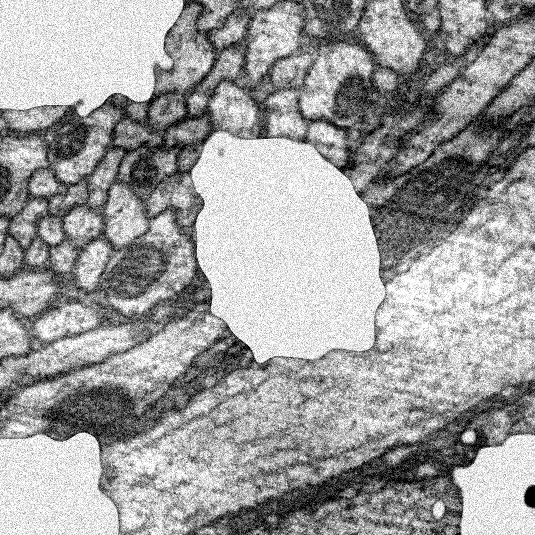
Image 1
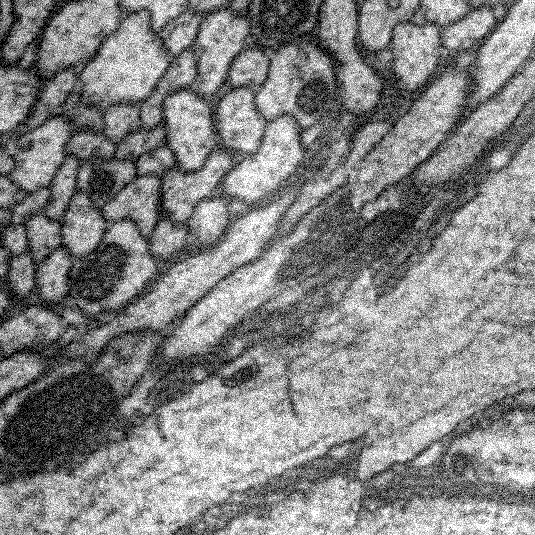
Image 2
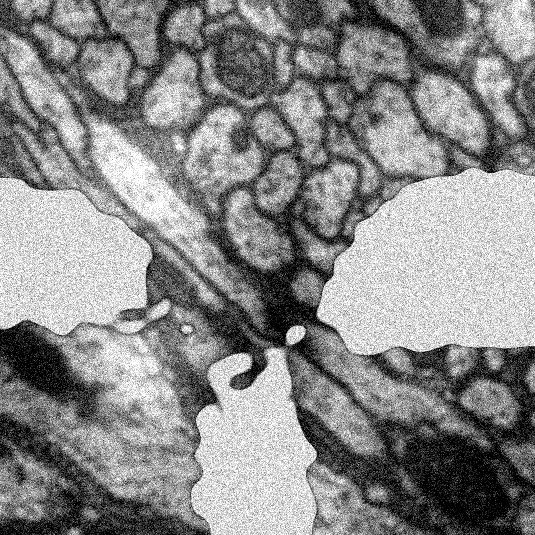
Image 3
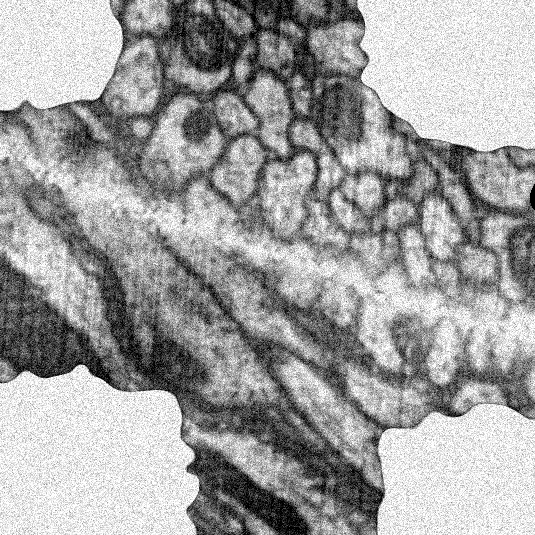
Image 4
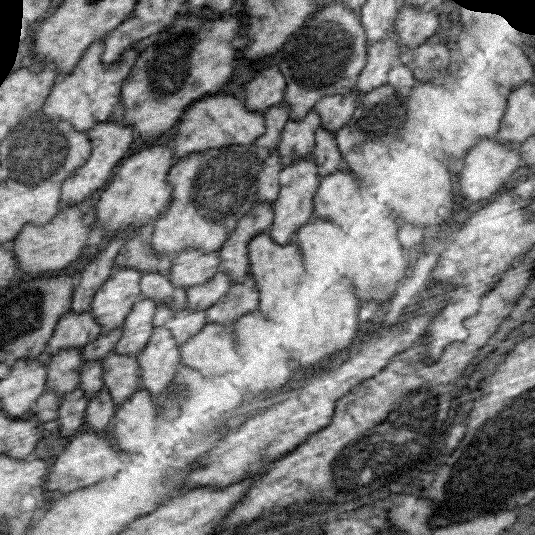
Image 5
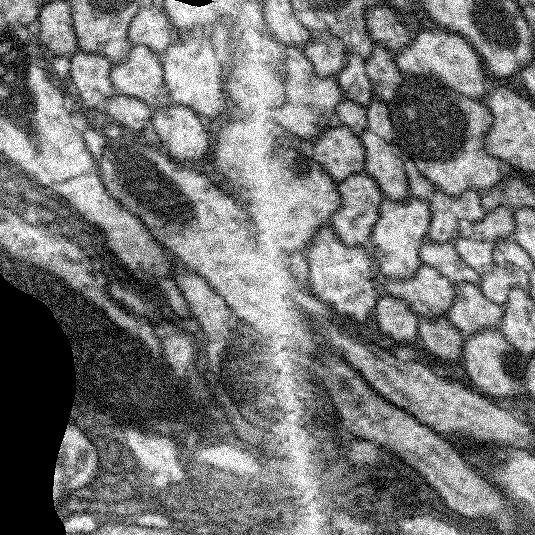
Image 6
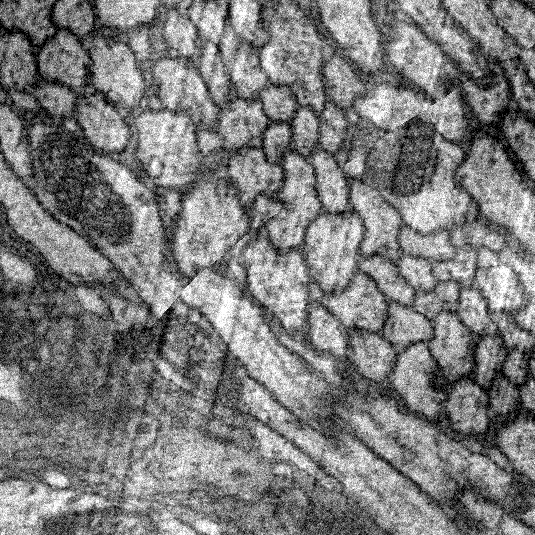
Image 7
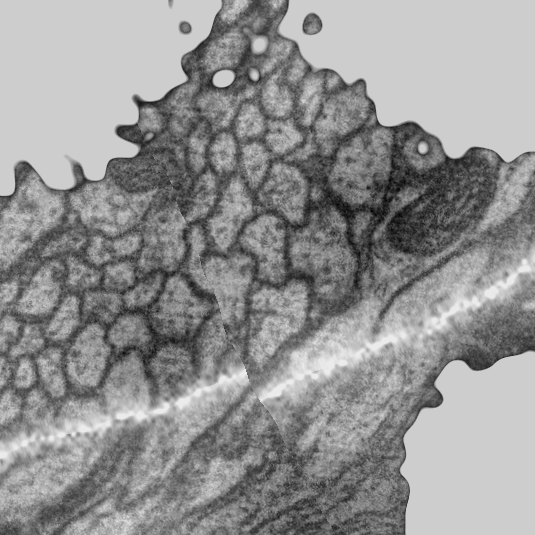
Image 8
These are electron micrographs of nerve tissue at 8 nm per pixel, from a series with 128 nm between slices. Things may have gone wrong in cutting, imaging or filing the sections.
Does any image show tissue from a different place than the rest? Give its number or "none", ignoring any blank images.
none

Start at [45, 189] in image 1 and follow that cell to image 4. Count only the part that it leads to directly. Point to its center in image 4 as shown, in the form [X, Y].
[476, 266]

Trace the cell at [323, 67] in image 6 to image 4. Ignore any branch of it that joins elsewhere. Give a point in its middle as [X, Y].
[238, 21]

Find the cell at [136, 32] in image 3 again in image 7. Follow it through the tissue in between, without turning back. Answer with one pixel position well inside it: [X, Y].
[114, 71]

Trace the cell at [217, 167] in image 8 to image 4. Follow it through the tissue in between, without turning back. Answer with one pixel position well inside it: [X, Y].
[275, 51]

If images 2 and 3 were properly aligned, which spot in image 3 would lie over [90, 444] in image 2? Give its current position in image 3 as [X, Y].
[414, 501]

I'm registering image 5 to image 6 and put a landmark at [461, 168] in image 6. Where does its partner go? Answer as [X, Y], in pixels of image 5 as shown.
[183, 244]

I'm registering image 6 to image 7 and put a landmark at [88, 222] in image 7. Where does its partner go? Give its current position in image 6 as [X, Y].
[184, 246]

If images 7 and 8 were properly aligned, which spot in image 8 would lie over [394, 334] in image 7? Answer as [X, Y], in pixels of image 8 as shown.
[154, 324]

